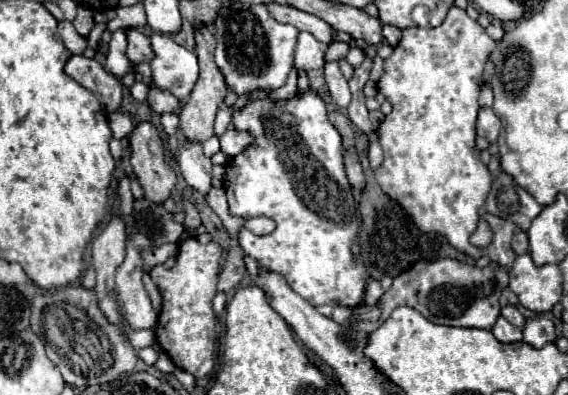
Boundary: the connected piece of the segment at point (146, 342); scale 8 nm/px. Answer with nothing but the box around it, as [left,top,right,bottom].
[125,327,153,351]

